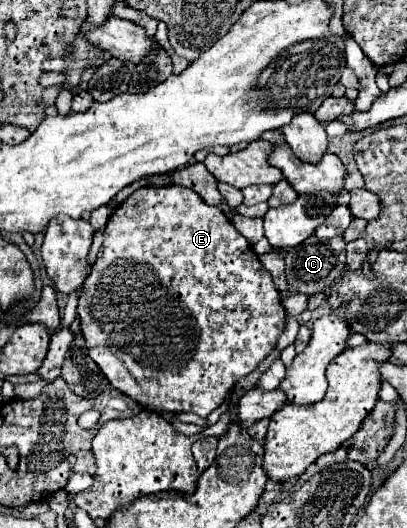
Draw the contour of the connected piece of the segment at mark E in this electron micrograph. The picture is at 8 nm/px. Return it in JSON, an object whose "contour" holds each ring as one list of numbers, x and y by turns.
{"contour":[[175,184,161,186,161,188,145,186,143,190,135,190,123,204,119,204,115,208,115,212,111,214,111,218,105,226,103,244,99,248,91,274,83,282,77,314,81,318,83,338,85,338,89,356,103,370,103,374,107,376,107,380,113,388,117,388,119,392,133,398,145,410,151,410,157,414,161,414,161,412,195,412,201,418,207,418,209,412,213,412,215,408,219,408,225,402,227,394,235,388,235,384,243,376,251,374,259,366,259,362,277,346,277,340,279,340,281,332,285,330,285,310,281,306,279,292,271,280,271,274,261,266,261,262,259,262,255,250,249,246,249,242,235,230,235,226,223,214,221,208,203,204,199,194,195,194,193,190,187,190,185,186,175,186]]}

